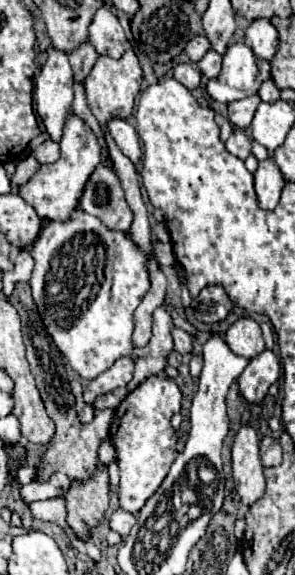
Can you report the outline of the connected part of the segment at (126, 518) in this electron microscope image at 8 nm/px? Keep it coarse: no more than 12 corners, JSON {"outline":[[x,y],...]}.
{"outline":[[126,510],[110,516],[110,528],[120,536],[130,534],[136,516]]}

